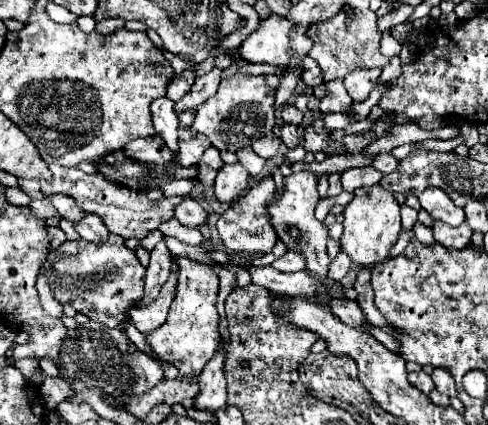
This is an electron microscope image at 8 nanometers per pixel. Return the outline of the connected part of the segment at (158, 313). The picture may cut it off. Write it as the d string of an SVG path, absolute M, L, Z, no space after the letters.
M174 262L174 266L170 268L170 278L168 282L162 286L158 298L150 304L144 304L144 306L134 306L130 308L130 322L142 332L150 332L158 326L162 326L166 322L166 316L168 316L168 310L170 310L170 304L174 300L174 290L176 290L176 284L178 284L178 264Z

